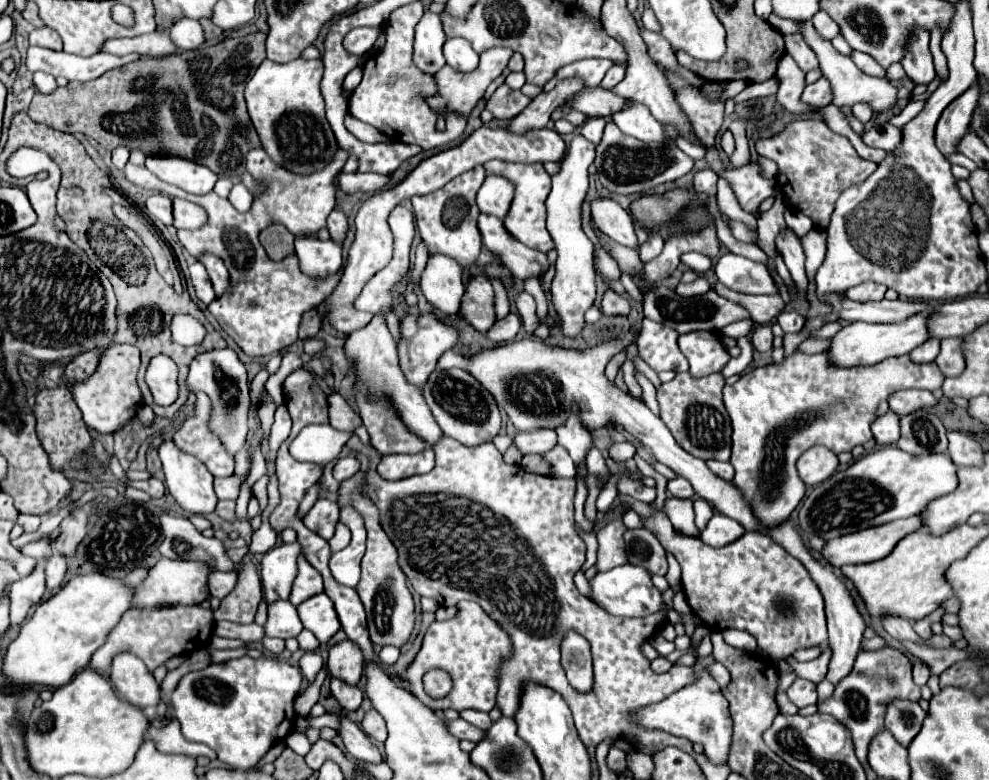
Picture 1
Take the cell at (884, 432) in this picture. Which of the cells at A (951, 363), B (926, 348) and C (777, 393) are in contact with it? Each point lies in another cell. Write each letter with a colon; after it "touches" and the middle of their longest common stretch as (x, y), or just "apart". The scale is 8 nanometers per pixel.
A: apart
B: apart
C: touches (872, 423)

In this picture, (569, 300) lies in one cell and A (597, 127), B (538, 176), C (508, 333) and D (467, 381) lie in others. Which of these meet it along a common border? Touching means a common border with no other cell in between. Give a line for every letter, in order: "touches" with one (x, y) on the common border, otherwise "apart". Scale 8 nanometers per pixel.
A: touches (586, 138)
B: touches (545, 214)
C: apart
D: apart

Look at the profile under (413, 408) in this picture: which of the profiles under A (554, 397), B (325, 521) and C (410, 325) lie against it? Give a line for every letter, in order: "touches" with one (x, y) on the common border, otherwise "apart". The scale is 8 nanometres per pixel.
A: apart
B: apart
C: touches (401, 370)

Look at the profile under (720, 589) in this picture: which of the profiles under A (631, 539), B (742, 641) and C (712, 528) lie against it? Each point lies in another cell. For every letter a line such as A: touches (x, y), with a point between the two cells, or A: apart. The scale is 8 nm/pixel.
A: touches (656, 538)
B: touches (746, 632)
C: touches (719, 546)

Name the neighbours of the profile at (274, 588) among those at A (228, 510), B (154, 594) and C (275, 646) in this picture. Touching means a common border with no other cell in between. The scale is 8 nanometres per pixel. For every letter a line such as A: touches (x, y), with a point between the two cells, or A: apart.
A: apart
B: apart
C: apart

